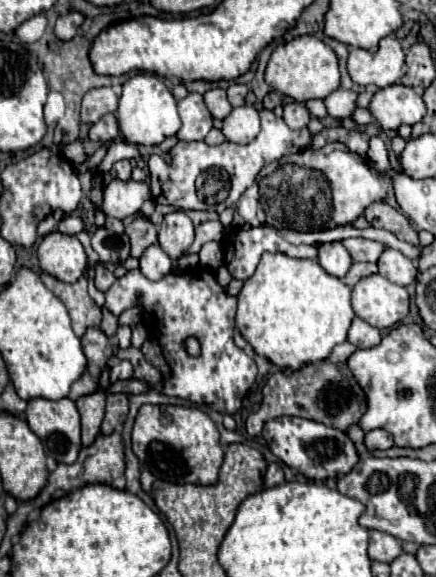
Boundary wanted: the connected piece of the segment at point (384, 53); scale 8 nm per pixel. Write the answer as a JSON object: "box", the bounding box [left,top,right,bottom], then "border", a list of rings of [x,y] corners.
{"box":[348,34,406,88],"border":[[[390,34],[382,38],[376,54],[362,48],[352,48],[348,56],[348,74],[360,86],[374,84],[378,88],[386,88],[400,82],[406,74],[406,62],[404,50],[396,36]]]}

